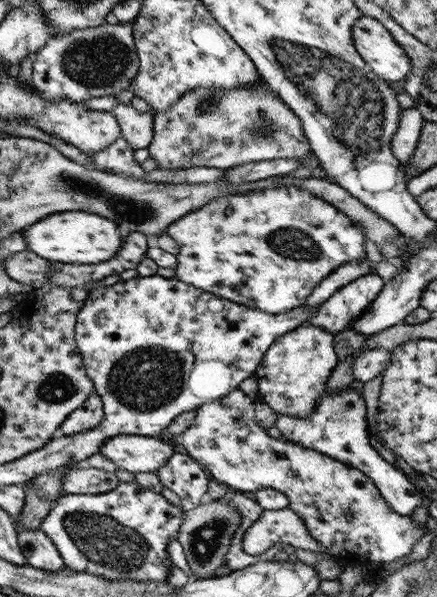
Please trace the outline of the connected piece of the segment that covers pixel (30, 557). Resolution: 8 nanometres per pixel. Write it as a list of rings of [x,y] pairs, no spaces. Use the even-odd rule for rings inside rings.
[[[39,529],[18,530],[17,544],[25,563],[35,570],[52,573],[64,566],[55,545]]]

